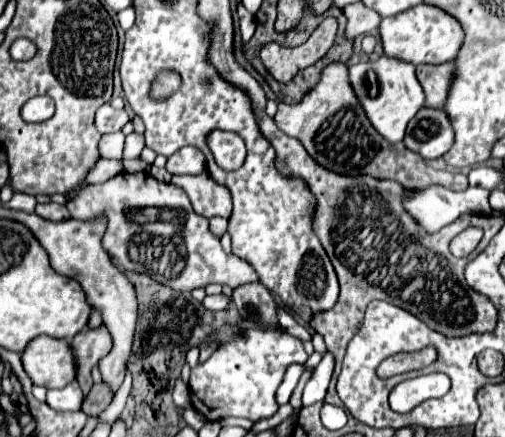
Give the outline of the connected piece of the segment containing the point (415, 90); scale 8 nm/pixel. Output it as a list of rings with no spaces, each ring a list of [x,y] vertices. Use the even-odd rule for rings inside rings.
[[[383,55],[373,63],[367,61],[349,65],[349,81],[355,89],[355,95],[359,97],[359,103],[363,105],[363,111],[367,113],[367,119],[371,121],[371,125],[375,125],[379,135],[391,143],[403,141],[407,123],[415,117],[425,101],[423,89],[415,77],[415,67],[411,63]]]

